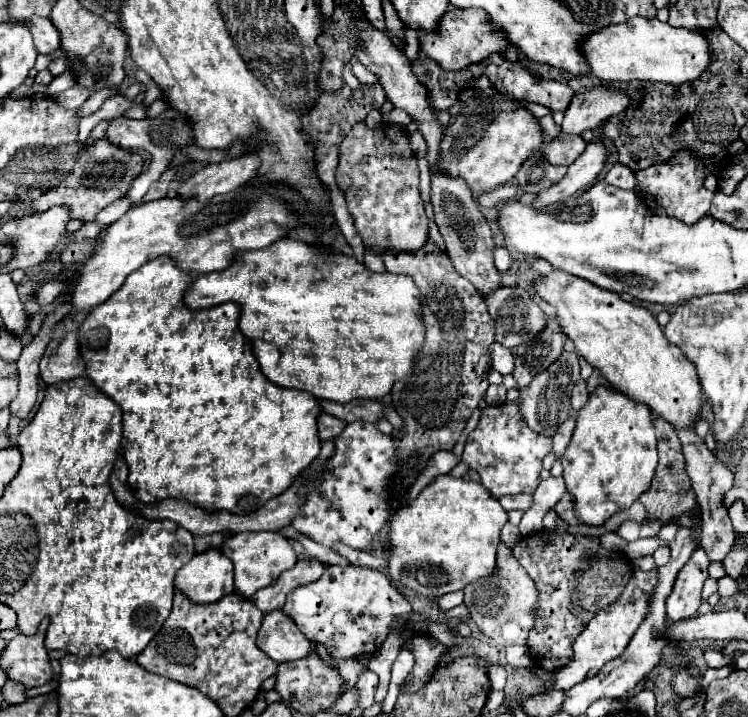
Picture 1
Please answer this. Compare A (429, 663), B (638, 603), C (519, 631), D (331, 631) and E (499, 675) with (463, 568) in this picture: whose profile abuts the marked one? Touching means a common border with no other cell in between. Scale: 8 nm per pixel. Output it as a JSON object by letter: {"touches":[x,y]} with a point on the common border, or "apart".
{"A":"apart","B":"apart","C":{"touches":[481,578]},"D":{"touches":[390,577]},"E":"apart"}

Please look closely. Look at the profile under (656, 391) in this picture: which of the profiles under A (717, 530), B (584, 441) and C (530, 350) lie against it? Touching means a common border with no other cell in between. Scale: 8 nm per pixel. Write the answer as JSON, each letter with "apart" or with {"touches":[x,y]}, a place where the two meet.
{"A":{"touches":[685,429]},"B":{"touches":[632,399]},"C":{"touches":[562,328]}}

